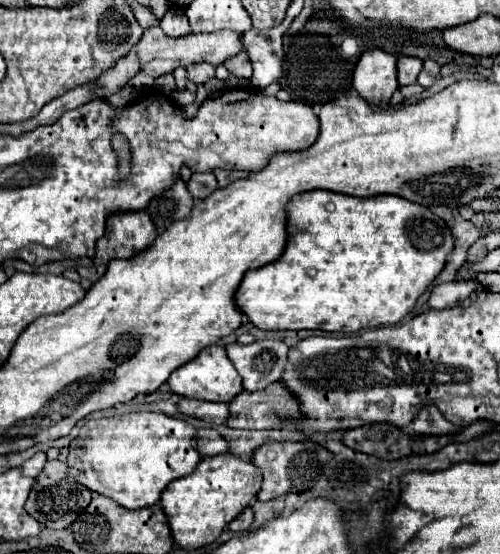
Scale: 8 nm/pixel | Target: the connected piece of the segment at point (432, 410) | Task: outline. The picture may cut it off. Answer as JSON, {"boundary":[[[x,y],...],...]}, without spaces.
{"boundary":[[[425,406],[421,412],[405,426],[407,434],[431,434],[431,436],[441,436],[441,434],[455,434],[459,426],[451,424],[439,410],[437,406]]]}

